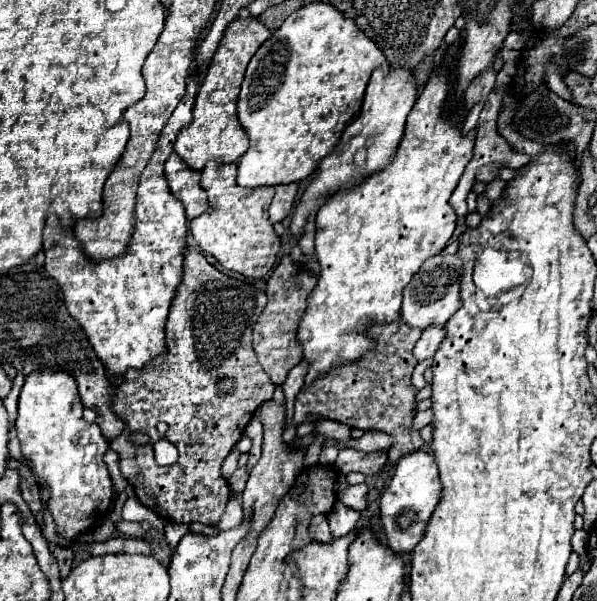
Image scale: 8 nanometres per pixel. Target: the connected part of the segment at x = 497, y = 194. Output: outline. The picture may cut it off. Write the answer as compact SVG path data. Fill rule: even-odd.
M499 178L487 184L485 194L488 199L492 202L494 202L495 200L499 200L499 198L503 196L504 185L504 181Z

